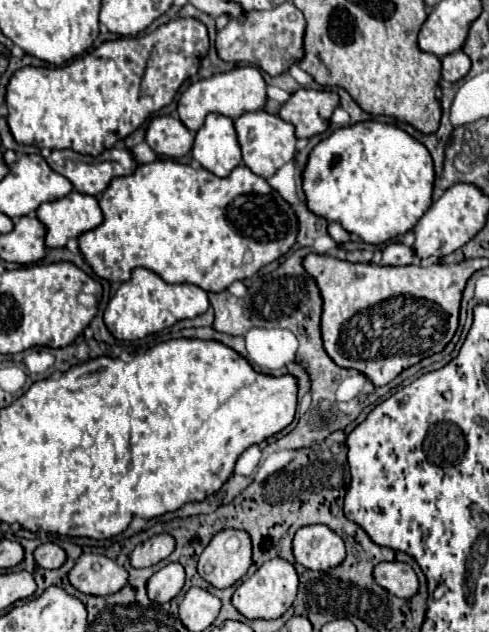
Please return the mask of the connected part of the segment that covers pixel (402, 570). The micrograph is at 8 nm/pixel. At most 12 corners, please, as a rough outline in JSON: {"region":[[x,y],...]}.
{"region":[[379,562],[373,578],[399,598],[419,588],[413,568],[403,562]]}

